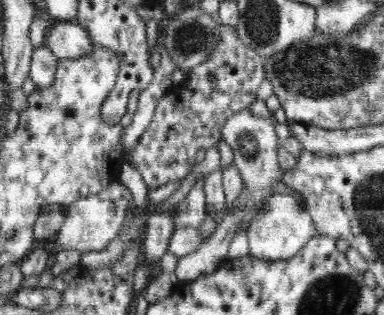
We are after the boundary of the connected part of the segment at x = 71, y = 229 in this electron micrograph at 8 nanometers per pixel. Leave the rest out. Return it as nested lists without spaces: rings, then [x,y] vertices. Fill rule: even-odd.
[[[119,180],[103,188],[98,194],[80,198],[66,207],[64,224],[56,234],[56,250],[74,249],[83,255],[88,251],[102,250],[118,232],[127,218],[128,206],[133,196]]]

